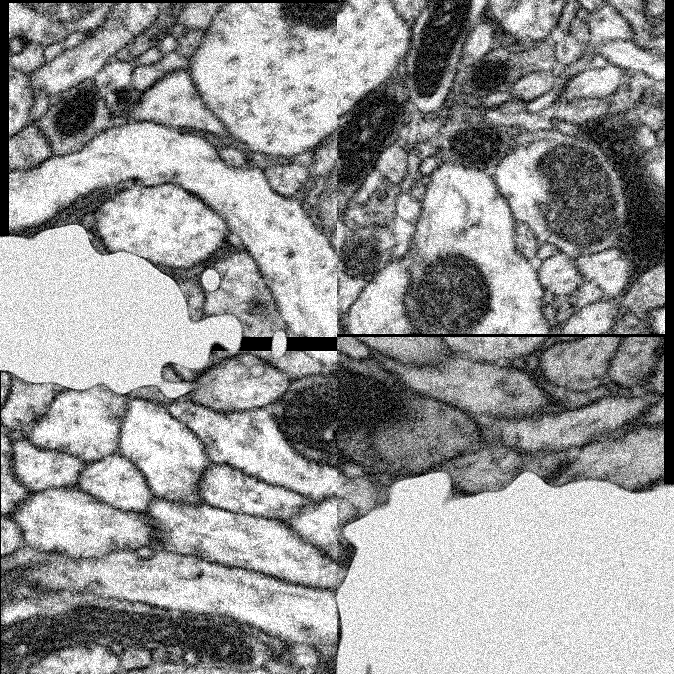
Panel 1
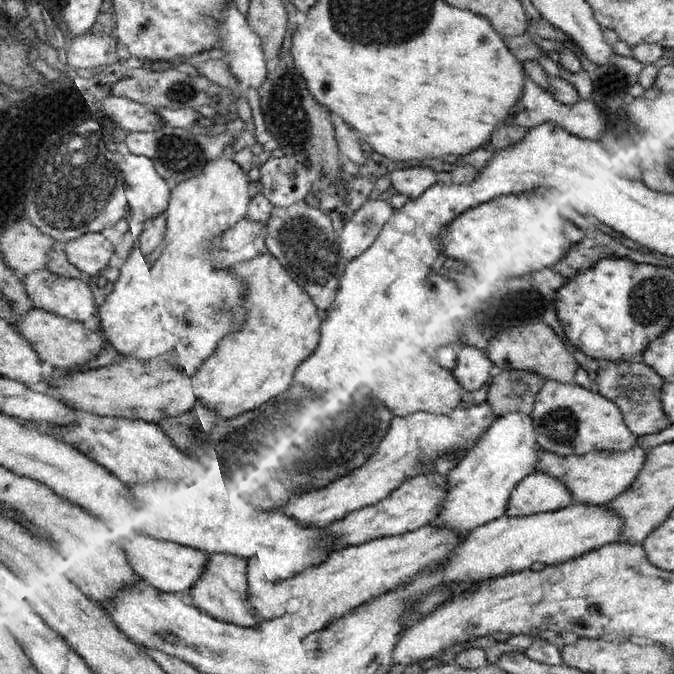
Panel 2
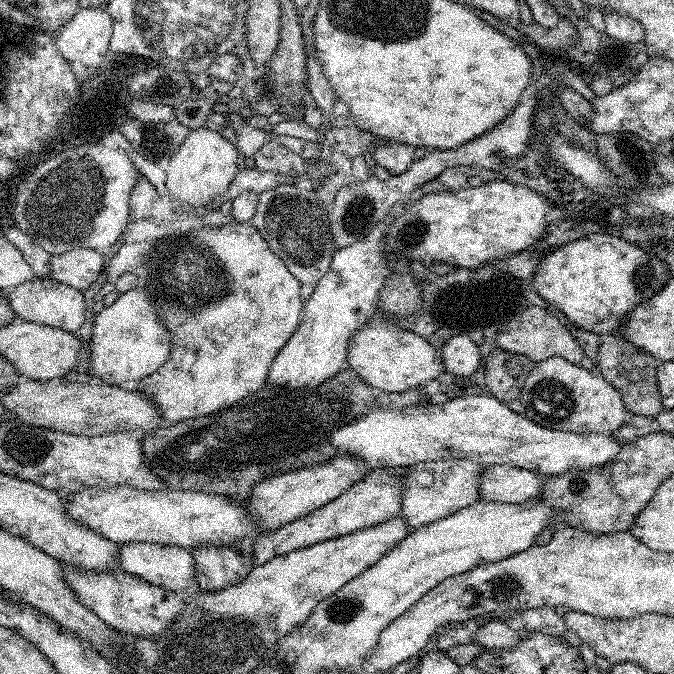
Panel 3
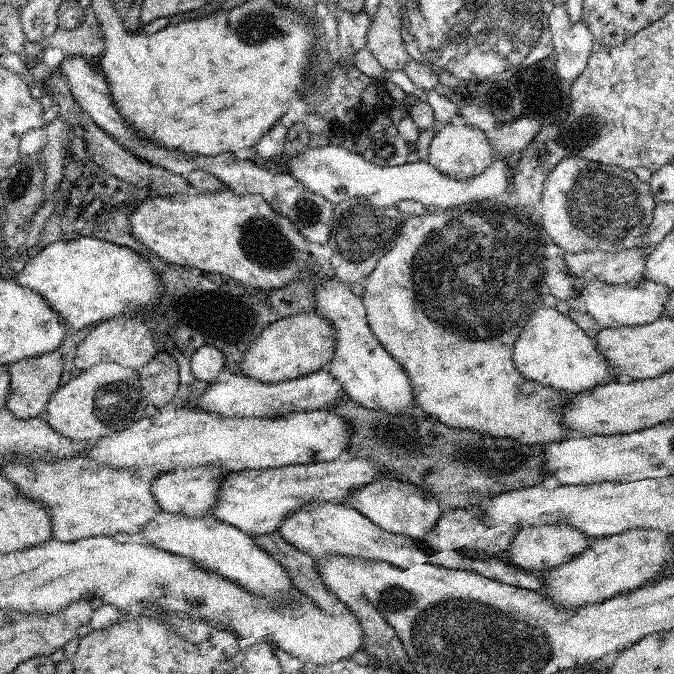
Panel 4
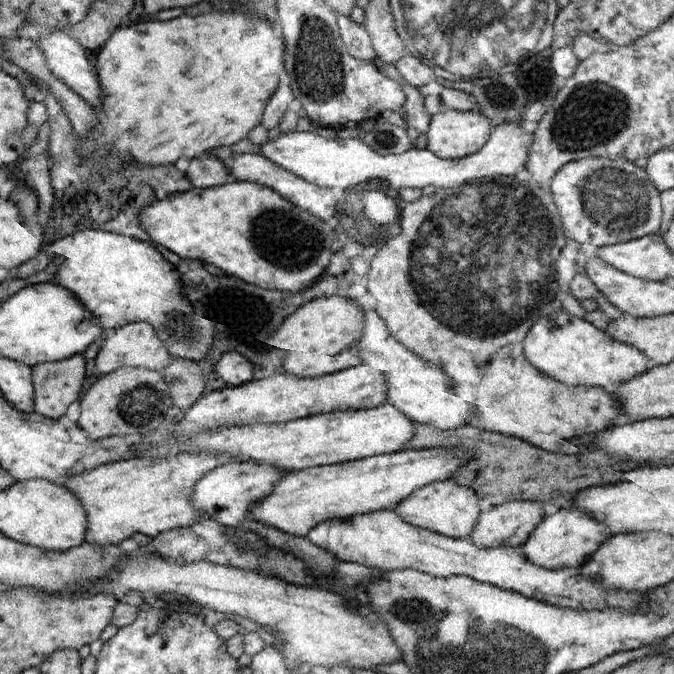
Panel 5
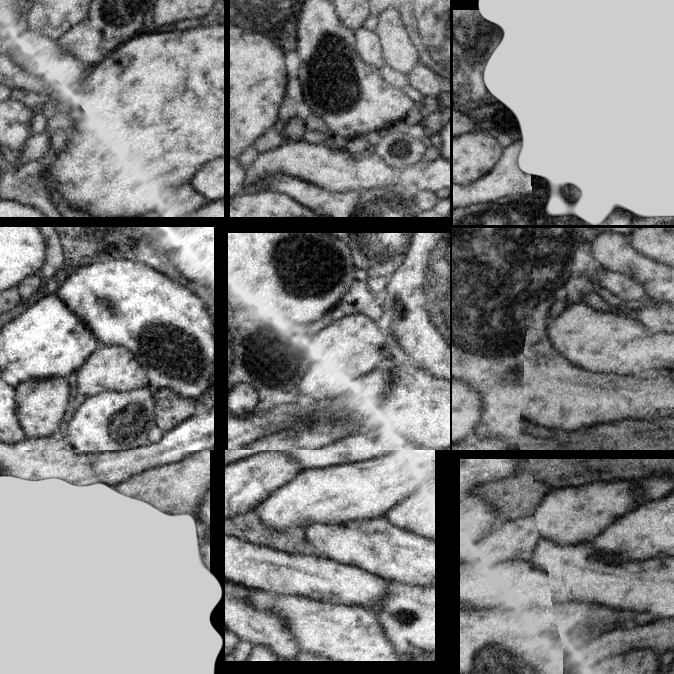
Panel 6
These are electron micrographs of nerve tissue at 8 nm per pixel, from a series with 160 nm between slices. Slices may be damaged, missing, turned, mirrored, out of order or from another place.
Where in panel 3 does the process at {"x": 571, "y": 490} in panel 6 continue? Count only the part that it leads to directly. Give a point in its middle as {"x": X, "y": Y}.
{"x": 170, "y": 567}

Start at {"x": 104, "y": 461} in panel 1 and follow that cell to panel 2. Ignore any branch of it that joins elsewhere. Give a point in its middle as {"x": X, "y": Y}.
{"x": 535, "y": 494}

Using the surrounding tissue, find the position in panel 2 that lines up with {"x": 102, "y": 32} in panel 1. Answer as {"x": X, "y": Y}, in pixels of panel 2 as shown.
{"x": 593, "y": 39}

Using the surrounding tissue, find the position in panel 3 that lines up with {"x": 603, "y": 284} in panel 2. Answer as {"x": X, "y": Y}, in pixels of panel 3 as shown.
{"x": 603, "y": 264}

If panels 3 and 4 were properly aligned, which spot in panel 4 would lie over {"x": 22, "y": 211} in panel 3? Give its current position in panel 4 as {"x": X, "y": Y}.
{"x": 639, "y": 215}

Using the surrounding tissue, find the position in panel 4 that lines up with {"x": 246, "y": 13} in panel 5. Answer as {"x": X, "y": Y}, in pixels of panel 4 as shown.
{"x": 245, "y": 22}

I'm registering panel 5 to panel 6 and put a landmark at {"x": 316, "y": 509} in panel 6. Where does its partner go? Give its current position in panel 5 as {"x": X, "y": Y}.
{"x": 336, "y": 505}

